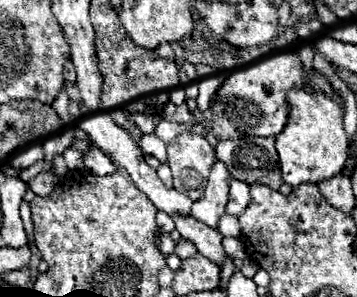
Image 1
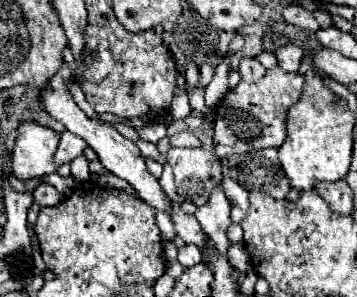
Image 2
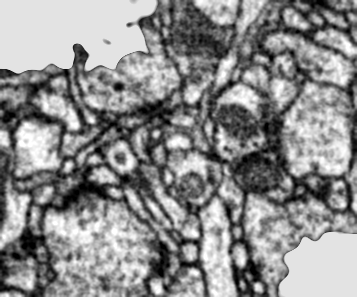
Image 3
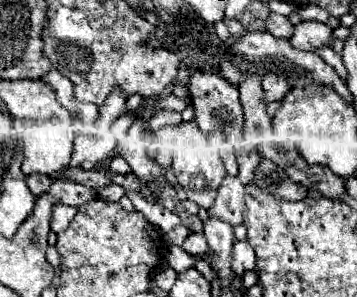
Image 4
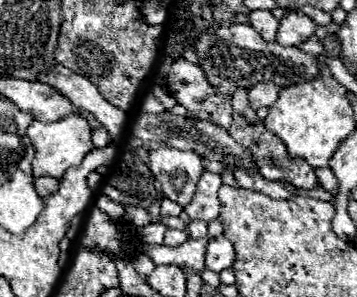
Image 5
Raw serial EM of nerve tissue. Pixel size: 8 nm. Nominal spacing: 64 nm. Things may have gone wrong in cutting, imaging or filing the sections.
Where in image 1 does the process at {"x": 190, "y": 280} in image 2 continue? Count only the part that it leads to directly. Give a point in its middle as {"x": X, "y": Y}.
{"x": 201, "y": 273}

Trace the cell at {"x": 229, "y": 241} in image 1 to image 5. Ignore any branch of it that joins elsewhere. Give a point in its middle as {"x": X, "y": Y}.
{"x": 221, "y": 252}

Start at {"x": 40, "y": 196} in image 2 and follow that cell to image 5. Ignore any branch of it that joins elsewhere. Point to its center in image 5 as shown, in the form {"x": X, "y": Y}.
{"x": 44, "y": 186}

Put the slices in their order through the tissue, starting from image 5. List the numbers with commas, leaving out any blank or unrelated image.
5, 4, 3, 2, 1

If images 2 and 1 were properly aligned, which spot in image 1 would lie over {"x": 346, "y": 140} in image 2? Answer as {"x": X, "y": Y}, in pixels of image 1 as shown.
{"x": 341, "y": 129}

